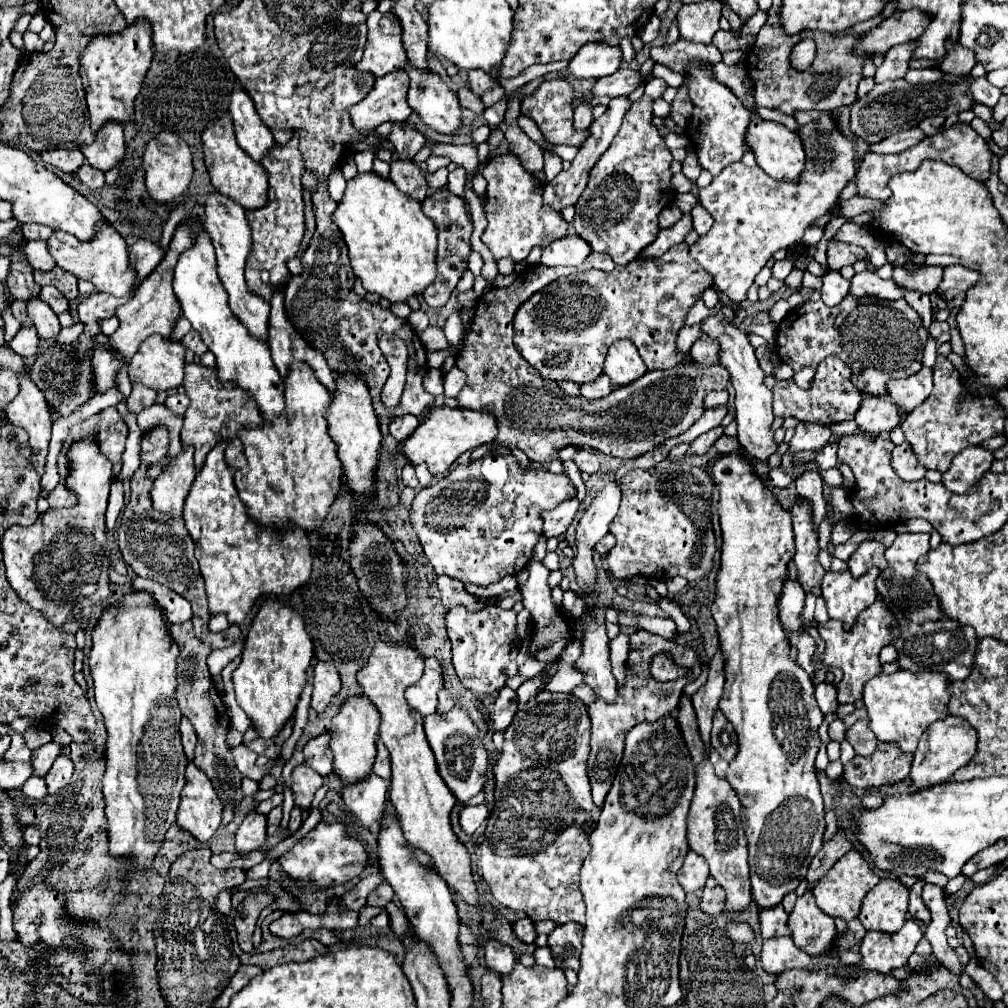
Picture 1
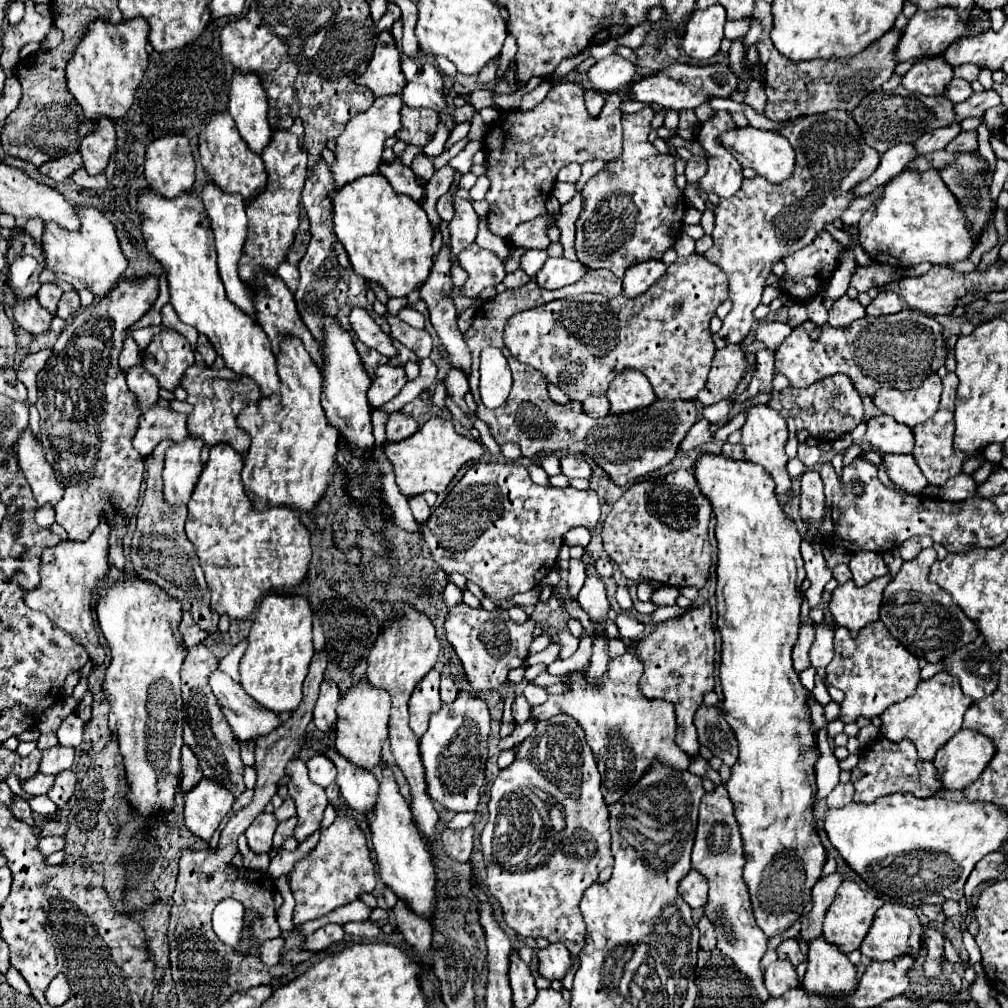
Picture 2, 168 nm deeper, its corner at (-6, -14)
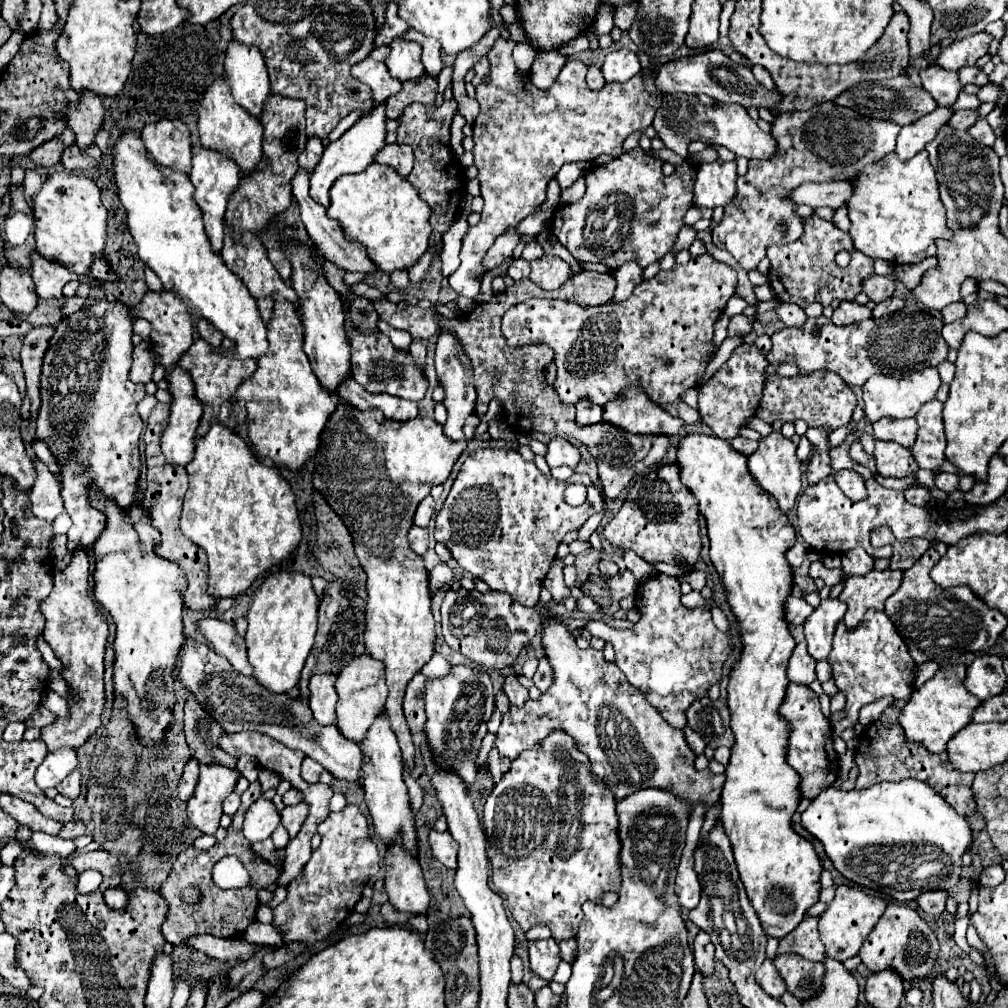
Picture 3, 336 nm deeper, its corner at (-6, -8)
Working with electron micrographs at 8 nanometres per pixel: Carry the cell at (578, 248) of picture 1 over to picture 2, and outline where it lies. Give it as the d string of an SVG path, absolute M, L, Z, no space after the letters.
M564 256L548 258L540 272L536 274L536 282L546 290L556 290L578 282L580 278L584 278L586 272L588 268L580 260L568 260Z

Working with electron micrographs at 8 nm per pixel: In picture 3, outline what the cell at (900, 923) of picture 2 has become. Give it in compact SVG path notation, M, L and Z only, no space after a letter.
M890 902L884 916L880 916L876 928L870 932L870 936L864 940L858 956L862 964L872 972L892 970L896 972L904 982L916 986L920 980L930 978L934 974L934 966L938 960L938 940L936 934L930 930L930 926L922 920L922 916L910 908L908 904Z

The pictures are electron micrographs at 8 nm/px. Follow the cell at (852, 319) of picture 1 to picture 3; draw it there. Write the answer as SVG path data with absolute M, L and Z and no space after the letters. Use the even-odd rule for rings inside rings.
M900 310L884 318L870 318L852 326L834 326L826 316L808 318L802 328L784 328L772 334L768 362L796 362L802 374L816 370L836 372L848 386L862 386L874 374L908 376L926 366L946 360L950 346L940 334L942 320L926 310ZM818 330L818 334L816 334Z

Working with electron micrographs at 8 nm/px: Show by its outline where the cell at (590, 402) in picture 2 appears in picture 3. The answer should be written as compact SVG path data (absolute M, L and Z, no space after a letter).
M586 400L576 404L576 422L580 426L590 426L590 424L596 424L600 420L602 420L602 408L600 406L594 406Z

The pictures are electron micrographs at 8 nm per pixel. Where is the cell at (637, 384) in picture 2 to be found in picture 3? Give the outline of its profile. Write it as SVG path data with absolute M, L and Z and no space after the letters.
M630 386L624 396L614 402L608 402L604 408L602 422L614 424L616 428L632 434L664 434L672 436L684 426L684 422L666 410L662 410L656 402L648 400L638 386Z

